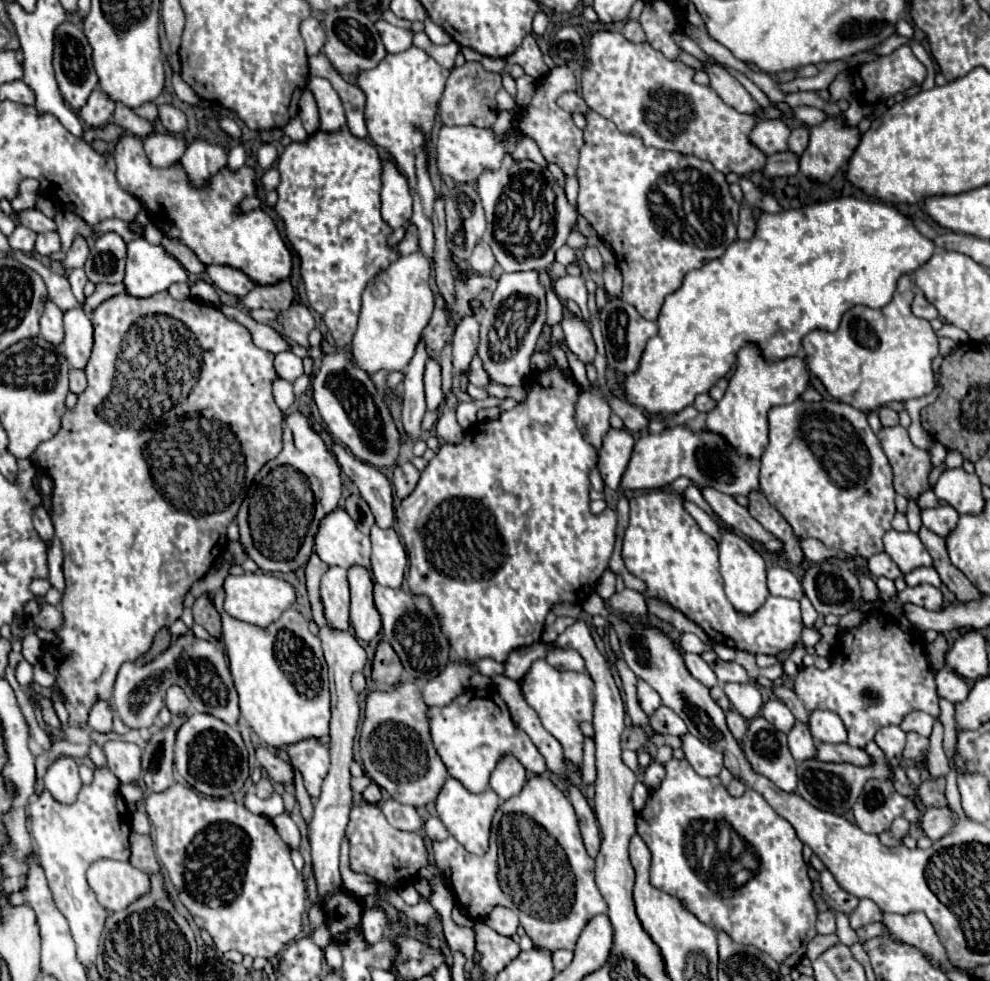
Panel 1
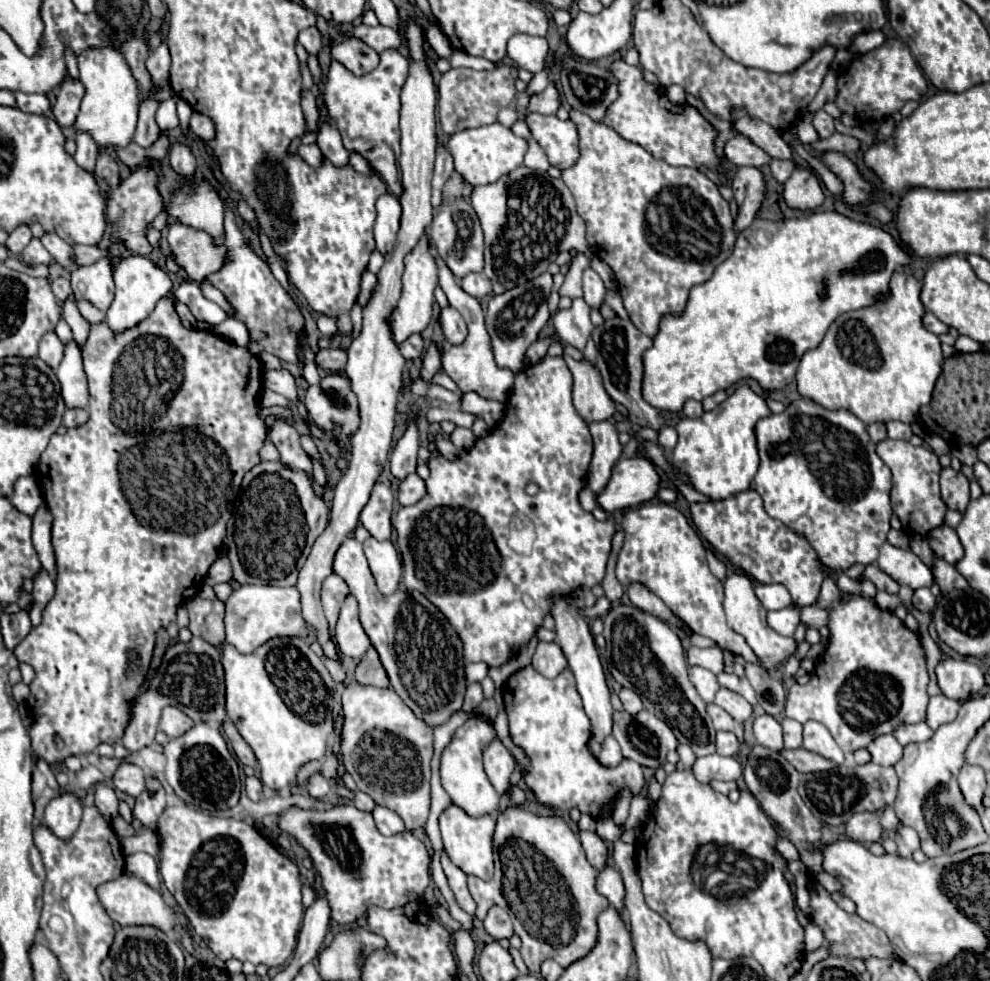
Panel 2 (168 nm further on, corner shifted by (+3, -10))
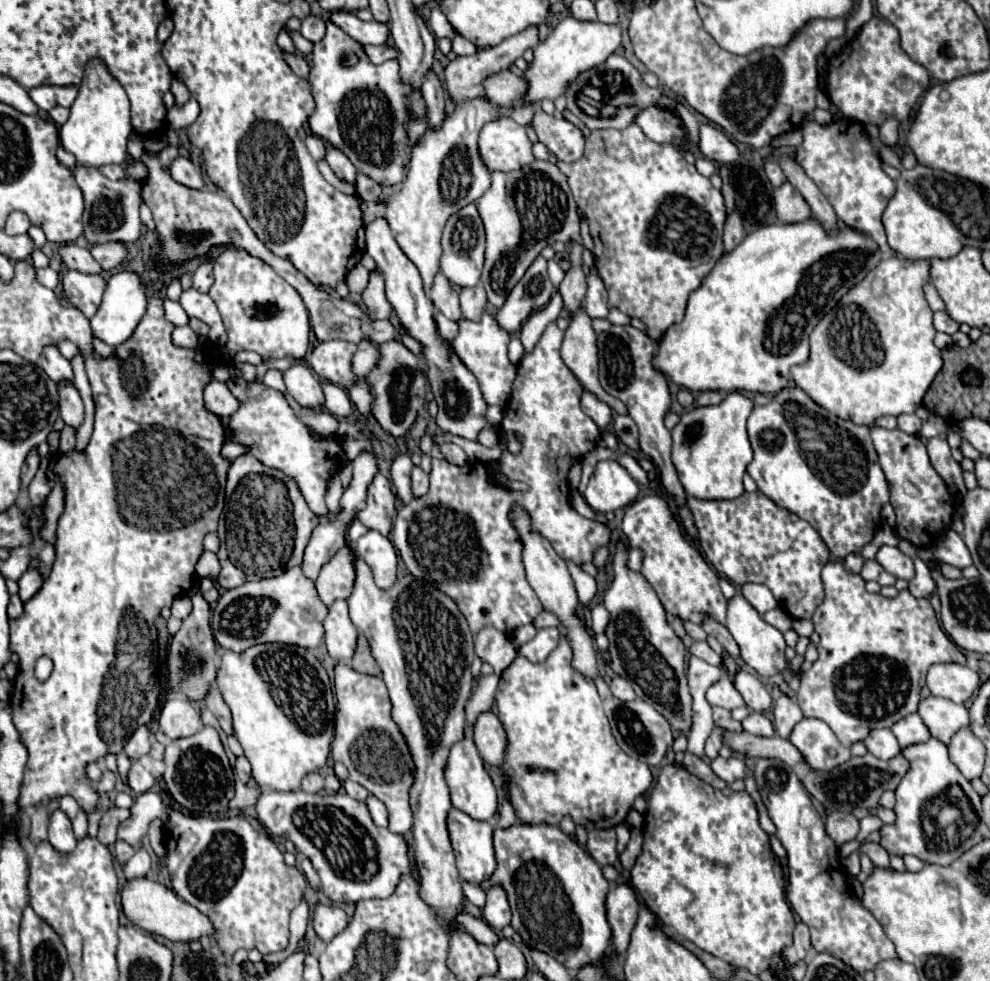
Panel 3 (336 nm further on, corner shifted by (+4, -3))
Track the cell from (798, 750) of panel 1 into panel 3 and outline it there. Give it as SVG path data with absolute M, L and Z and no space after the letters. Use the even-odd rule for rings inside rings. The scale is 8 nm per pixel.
M780 695L774 703L774 727L776 733L780 737L788 737L794 729L794 725L804 719L800 707L788 697L788 695Z

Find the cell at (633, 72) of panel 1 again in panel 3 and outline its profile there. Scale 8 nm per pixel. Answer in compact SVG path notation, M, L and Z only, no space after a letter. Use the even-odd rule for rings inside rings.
M648 107L640 111L640 115L636 117L636 125L640 125L644 135L648 135L656 143L672 143L674 137L680 137L684 139L684 149L688 145L688 129L672 111Z

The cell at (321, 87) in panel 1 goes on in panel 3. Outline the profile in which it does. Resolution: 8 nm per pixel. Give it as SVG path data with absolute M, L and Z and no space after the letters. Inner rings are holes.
M328 145L328 149L326 149L326 161L328 161L328 165L332 167L332 171L336 173L336 177L340 181L350 183L350 185L356 183L358 171L356 171L356 167L352 167L352 163L348 161L348 157L342 151L336 151L334 147Z

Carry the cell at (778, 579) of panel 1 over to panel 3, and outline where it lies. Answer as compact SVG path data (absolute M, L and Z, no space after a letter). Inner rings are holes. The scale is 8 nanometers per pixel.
M746 583L744 587L740 587L742 597L762 615L774 607L778 607L776 599L772 597L772 593L768 591L768 587L764 585L756 585L756 583Z

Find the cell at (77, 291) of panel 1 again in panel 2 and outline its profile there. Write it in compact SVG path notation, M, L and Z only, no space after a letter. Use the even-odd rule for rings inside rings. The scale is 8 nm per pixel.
M57 278L57 280L53 280L53 282L51 282L51 290L53 290L53 294L57 296L59 302L65 302L65 300L71 298L71 294L73 294L71 282L69 282L67 278Z

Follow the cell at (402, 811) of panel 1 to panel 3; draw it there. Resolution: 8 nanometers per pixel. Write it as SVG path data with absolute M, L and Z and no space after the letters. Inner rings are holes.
M368 795L366 805L368 805L368 811L370 811L374 823L386 827L388 825L388 809L386 809L386 805L380 799L376 799L374 795Z

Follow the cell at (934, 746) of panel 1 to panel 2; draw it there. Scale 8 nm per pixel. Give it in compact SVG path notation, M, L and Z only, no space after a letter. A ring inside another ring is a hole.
M945 694L933 696L929 702L929 708L927 708L927 724L931 726L931 730L937 730L941 724L957 718L959 706L961 706L959 700L947 698Z

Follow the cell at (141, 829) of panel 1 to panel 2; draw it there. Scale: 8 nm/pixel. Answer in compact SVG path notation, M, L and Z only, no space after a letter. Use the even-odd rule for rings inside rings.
M151 828L137 832L135 836L123 840L123 844L125 844L125 854L131 854L131 852L157 854L159 852L159 838L157 838L155 830L151 830Z

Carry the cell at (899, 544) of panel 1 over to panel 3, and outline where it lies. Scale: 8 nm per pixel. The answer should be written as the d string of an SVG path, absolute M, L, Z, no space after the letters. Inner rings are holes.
M882 545L876 553L876 561L894 577L910 581L914 577L914 563L908 555L904 555L898 547Z

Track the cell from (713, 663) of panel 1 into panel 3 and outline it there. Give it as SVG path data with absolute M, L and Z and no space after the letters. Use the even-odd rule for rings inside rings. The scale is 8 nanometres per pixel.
M740 671L740 673L736 673L732 683L740 691L742 699L746 701L746 705L752 711L764 713L766 709L770 709L772 695L770 695L770 691L764 687L764 683L758 677L754 677L754 675L746 673L746 671Z

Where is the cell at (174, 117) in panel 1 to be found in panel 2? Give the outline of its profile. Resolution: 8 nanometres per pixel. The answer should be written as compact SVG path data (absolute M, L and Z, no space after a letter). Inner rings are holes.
M175 142L169 150L169 162L173 166L173 170L183 176L183 178L191 178L195 174L195 156L191 154L189 146L187 144L181 144L181 142Z

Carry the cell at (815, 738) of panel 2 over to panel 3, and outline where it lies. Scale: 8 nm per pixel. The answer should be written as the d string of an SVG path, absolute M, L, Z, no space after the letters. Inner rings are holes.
M802 719L794 729L792 729L792 733L790 733L790 743L802 753L802 757L804 757L804 761L806 761L806 765L812 769L812 771L832 771L834 767L838 767L838 765L842 765L844 761L848 761L850 759L850 751L836 739L836 735L832 733L832 729L824 723L824 721L820 721L820 719ZM828 749L836 749L836 757L830 757L826 751Z

